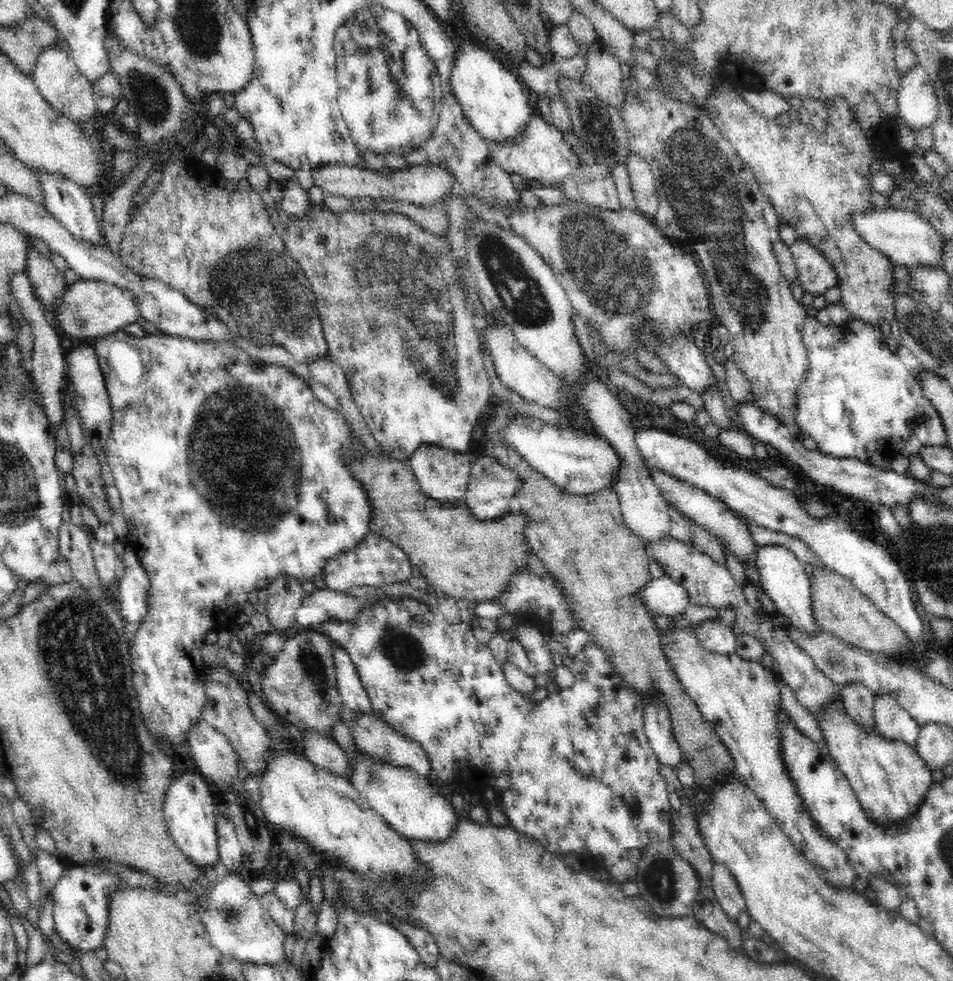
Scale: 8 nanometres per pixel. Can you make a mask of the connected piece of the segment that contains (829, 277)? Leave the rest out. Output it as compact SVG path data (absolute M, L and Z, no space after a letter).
M796 239L789 249L797 269L797 280L804 293L817 296L837 286L837 274L832 266L806 241Z

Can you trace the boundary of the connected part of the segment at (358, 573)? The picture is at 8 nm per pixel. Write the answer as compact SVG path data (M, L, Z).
M368 534L362 545L356 546L350 552L339 554L326 563L322 574L325 588L334 592L352 592L354 588L380 588L390 584L402 584L412 578L414 565L406 551L381 534Z

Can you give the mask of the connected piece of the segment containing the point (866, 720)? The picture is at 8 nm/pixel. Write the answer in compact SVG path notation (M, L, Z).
M858 682L844 685L842 698L847 716L863 732L877 732L874 719L874 704L876 697L863 684Z

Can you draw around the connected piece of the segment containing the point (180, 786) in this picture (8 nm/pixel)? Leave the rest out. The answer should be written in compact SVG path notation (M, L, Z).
M184 774L174 779L165 790L166 800L163 802L163 817L168 832L177 848L188 861L197 866L215 866L219 863L218 843L216 836L216 813L212 793L208 792L202 776Z

